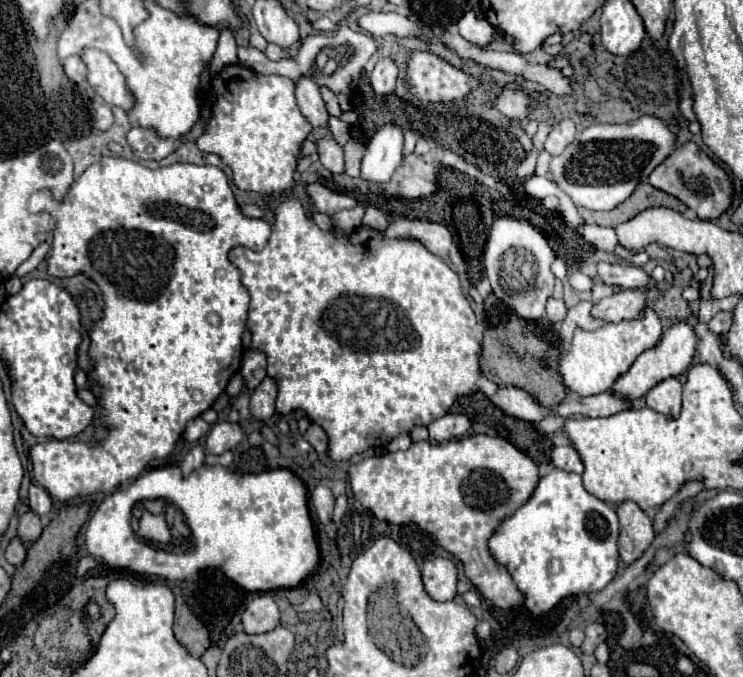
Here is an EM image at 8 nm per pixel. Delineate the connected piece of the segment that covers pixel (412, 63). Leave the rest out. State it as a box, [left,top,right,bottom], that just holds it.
[408,52,476,102]

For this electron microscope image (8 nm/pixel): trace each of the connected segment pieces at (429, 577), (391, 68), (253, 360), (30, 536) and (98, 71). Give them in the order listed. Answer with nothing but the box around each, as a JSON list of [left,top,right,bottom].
[[422,558,458,600],[370,56,398,96],[240,352,266,390],[18,512,42,544],[82,50,134,112]]

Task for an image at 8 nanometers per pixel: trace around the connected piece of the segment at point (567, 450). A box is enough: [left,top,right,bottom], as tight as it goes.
[552,446,582,474]

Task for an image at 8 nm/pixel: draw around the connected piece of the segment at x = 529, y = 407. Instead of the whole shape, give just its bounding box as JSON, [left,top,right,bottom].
[490,388,544,422]

